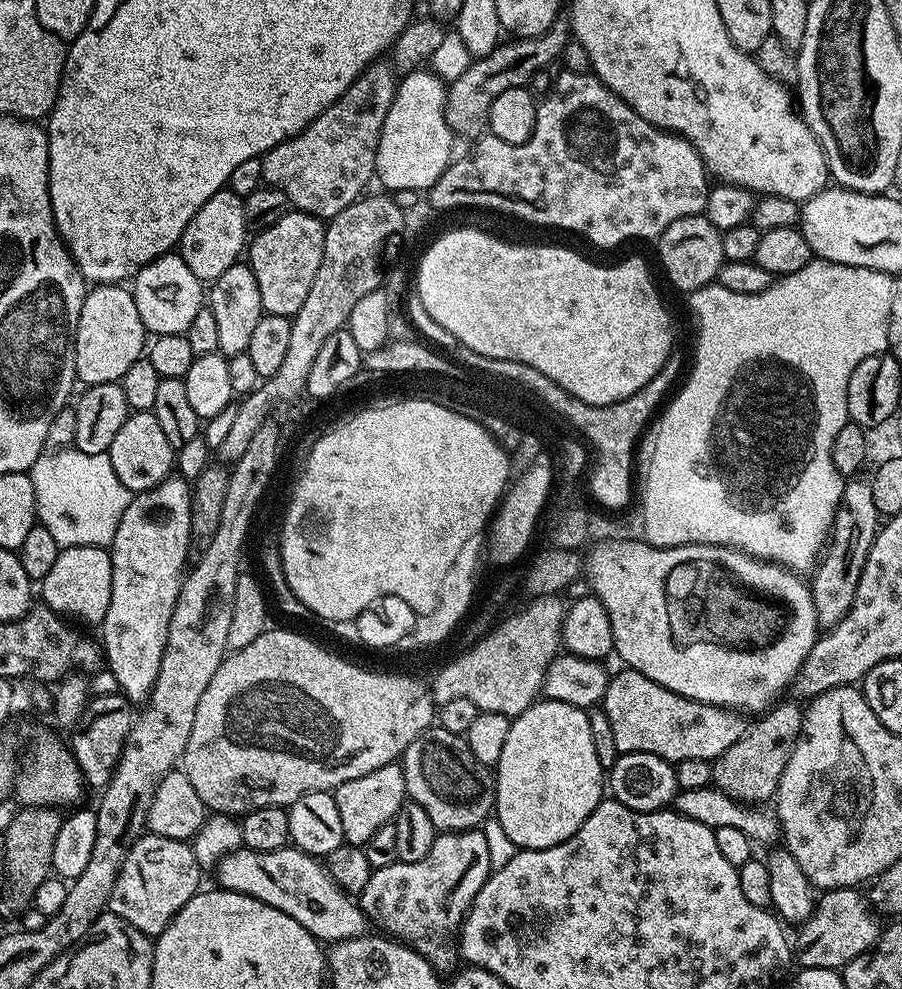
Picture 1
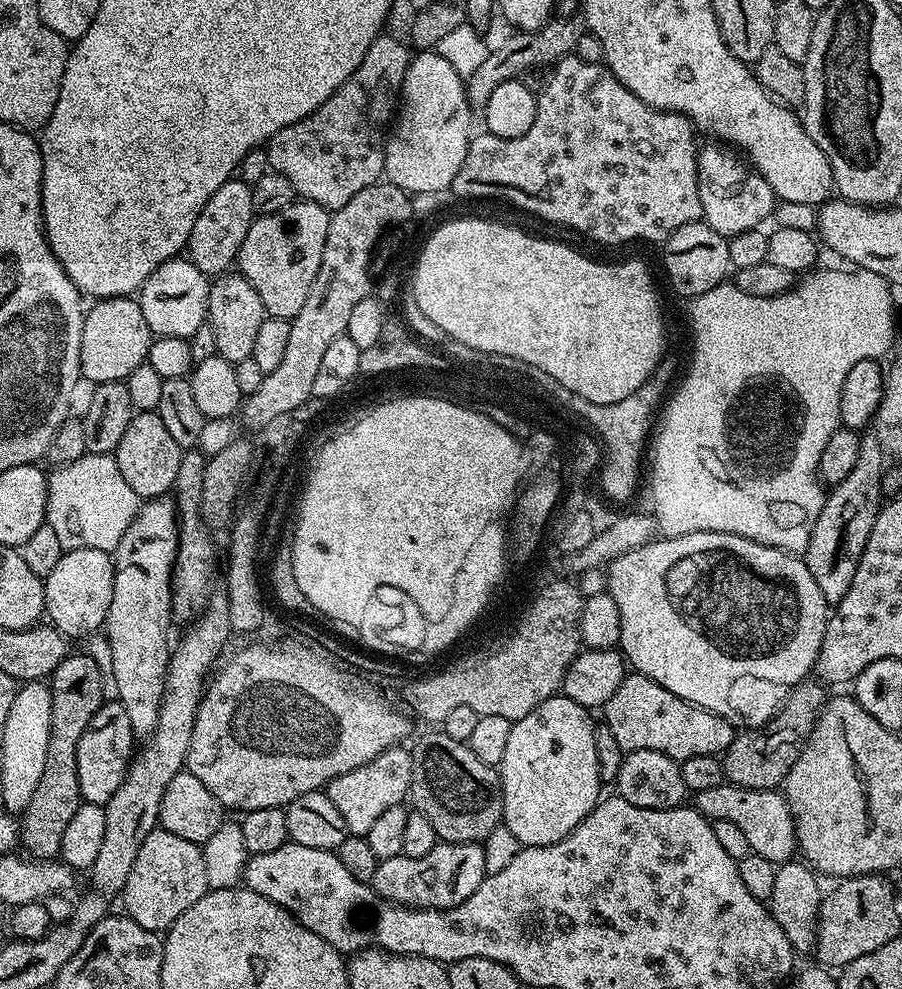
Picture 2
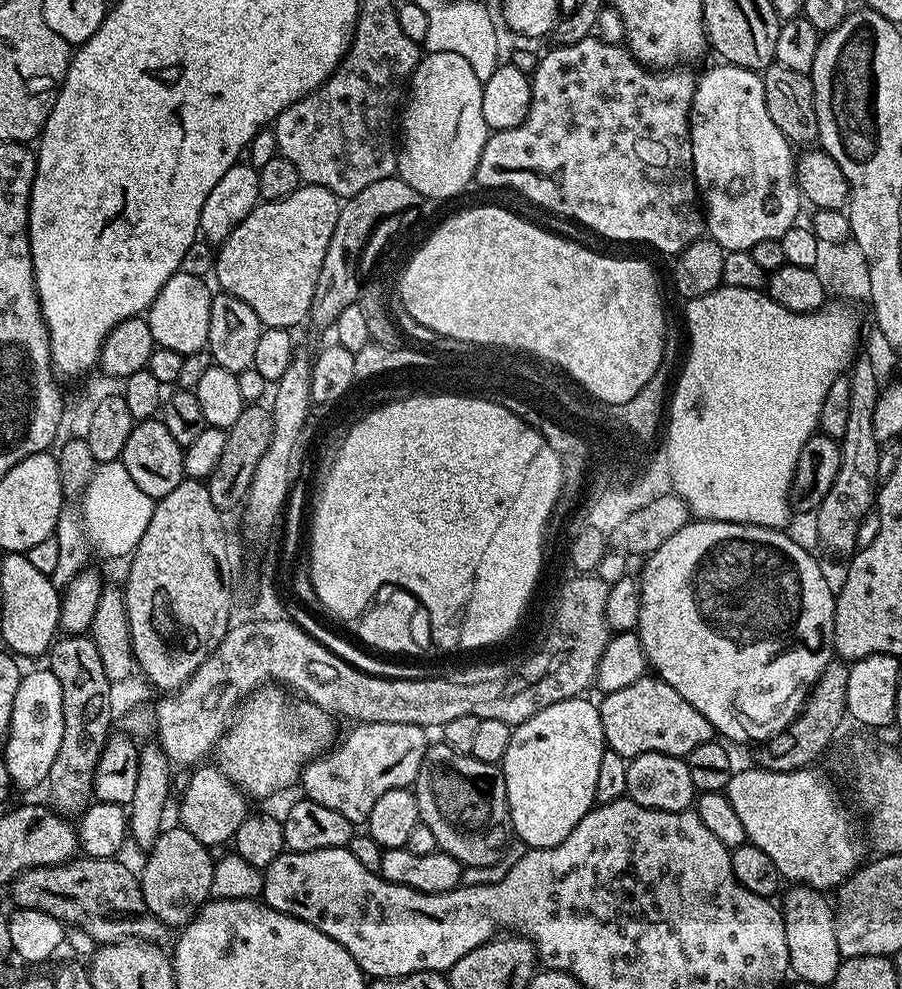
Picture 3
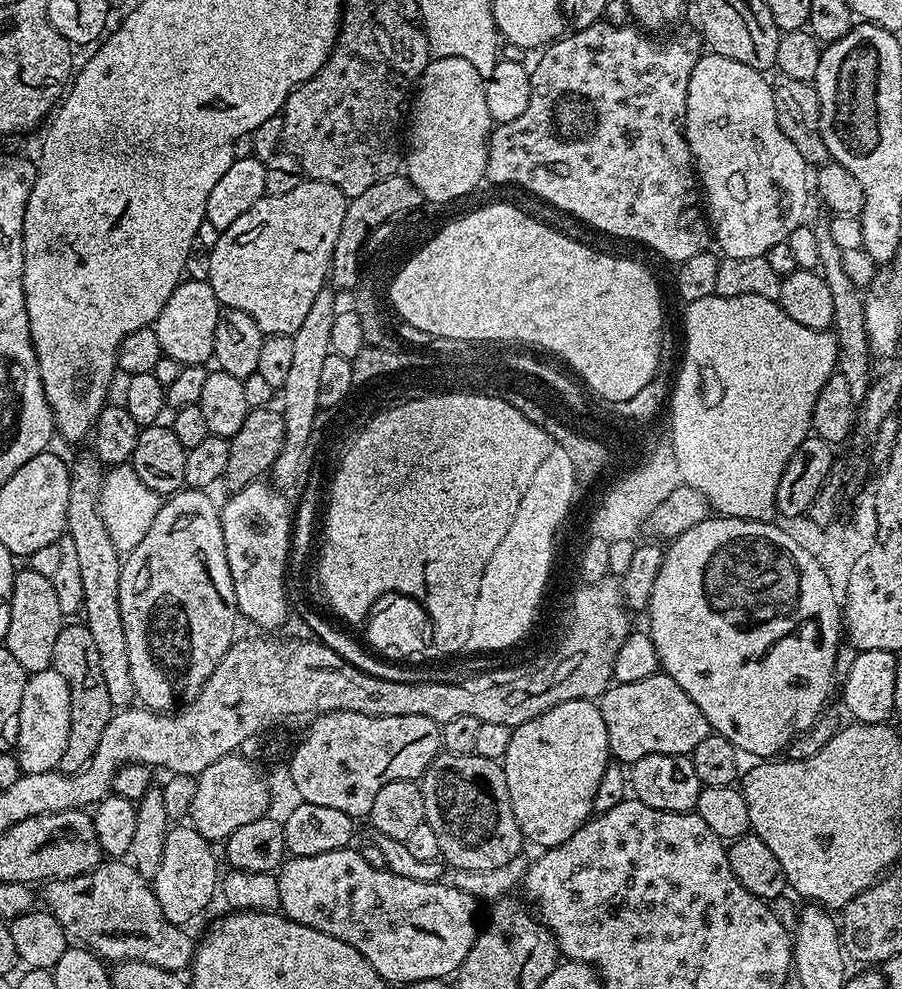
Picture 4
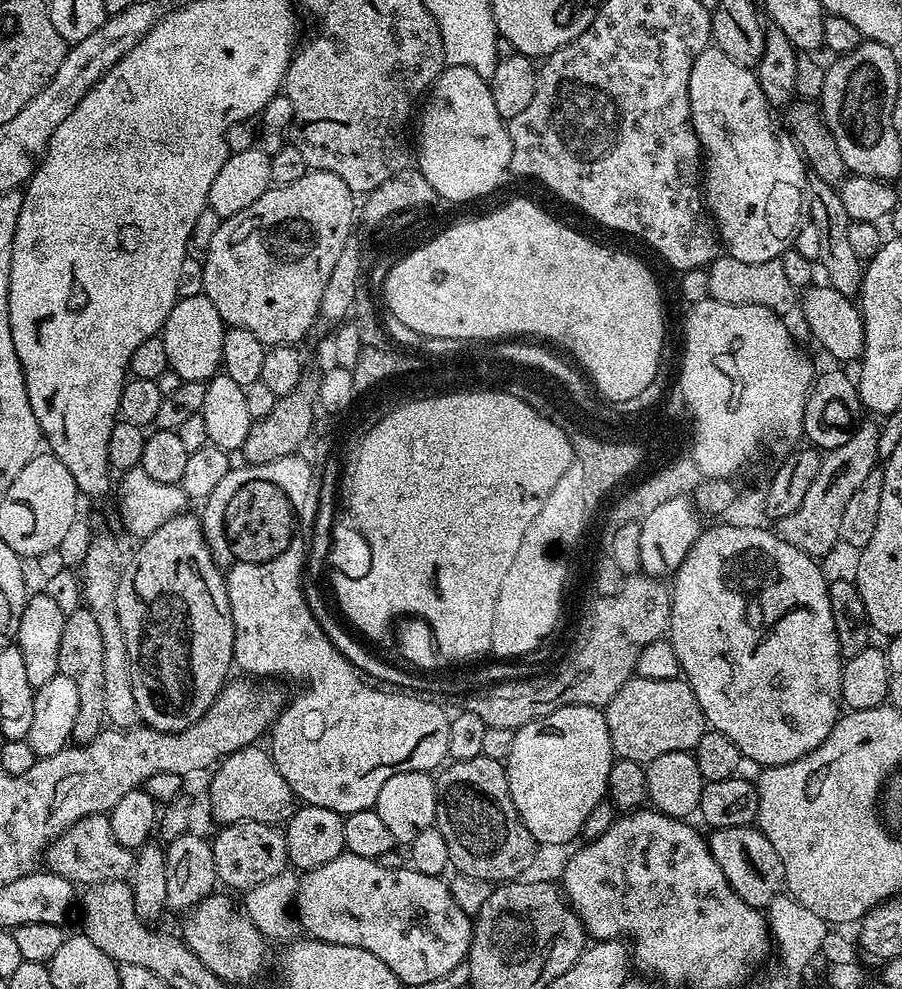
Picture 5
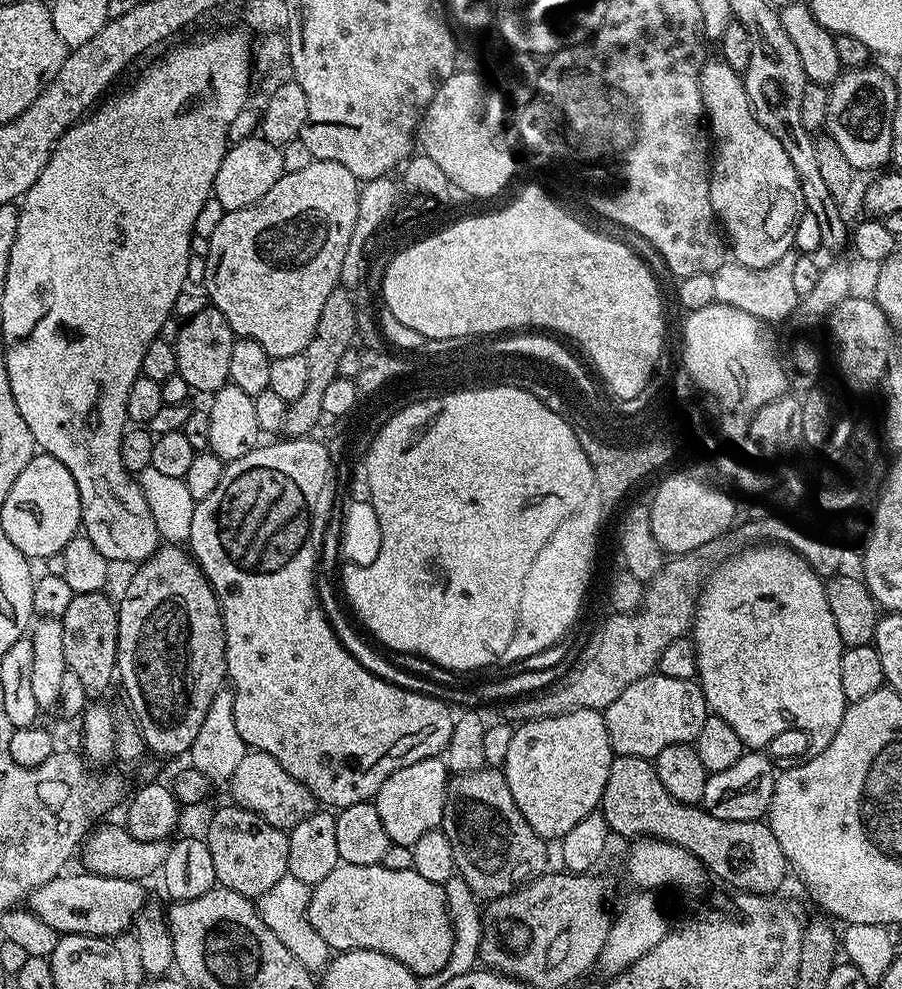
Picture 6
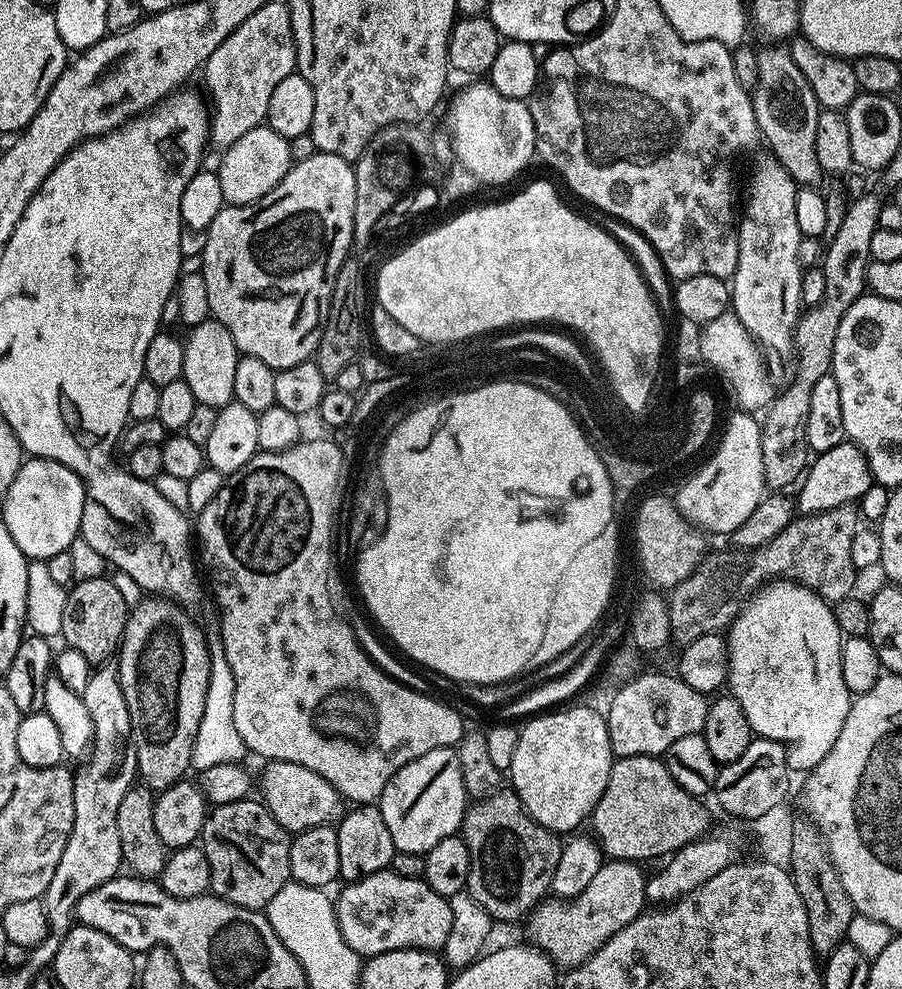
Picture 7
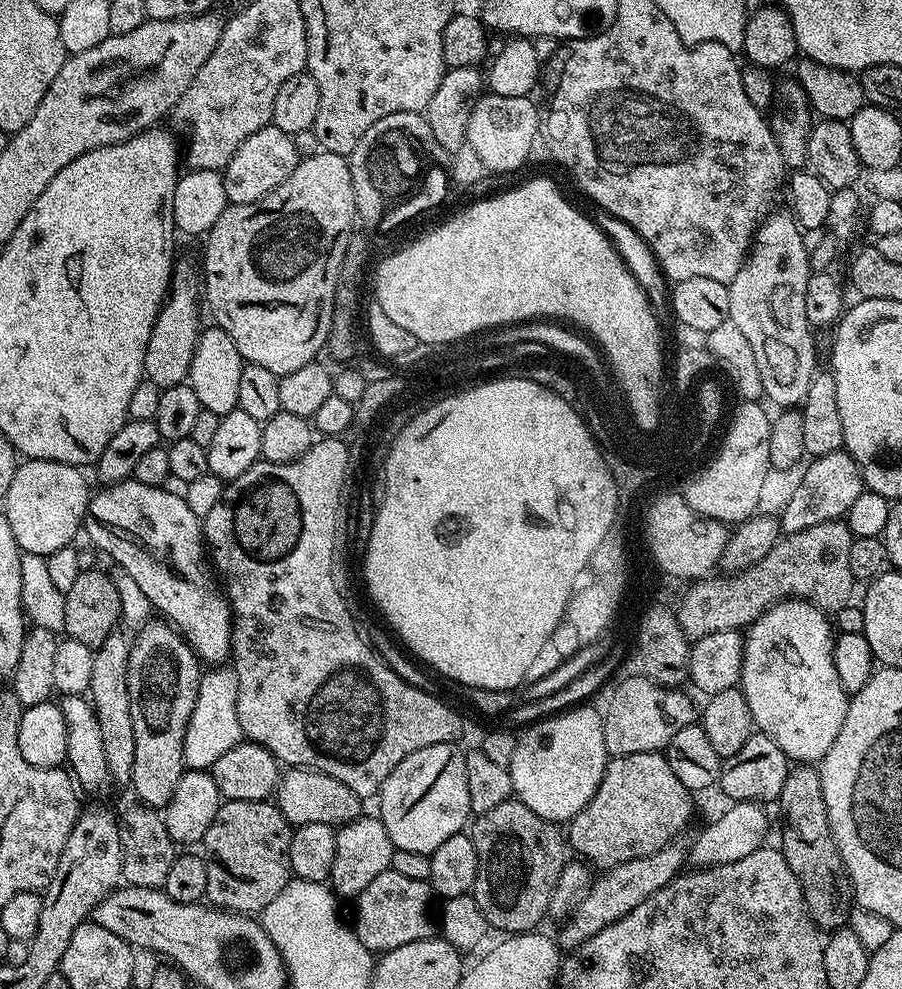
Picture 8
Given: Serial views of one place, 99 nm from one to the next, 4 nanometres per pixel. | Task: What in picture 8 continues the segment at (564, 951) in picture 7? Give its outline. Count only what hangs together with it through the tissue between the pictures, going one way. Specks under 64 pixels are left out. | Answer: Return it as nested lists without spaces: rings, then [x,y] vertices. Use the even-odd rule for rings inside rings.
[[[677,838],[654,854],[622,862],[617,868],[609,868],[603,874],[597,875],[592,881],[592,889],[586,902],[582,902],[582,906],[578,906],[578,910],[561,927],[564,929],[561,930],[560,936],[558,935],[559,947],[564,950],[579,948],[590,938],[594,938],[598,930],[618,922],[620,918],[630,914],[634,906],[642,906],[642,902],[650,898],[650,894],[662,890],[681,875],[690,860],[689,845],[687,843],[684,845],[682,841],[683,839]]]

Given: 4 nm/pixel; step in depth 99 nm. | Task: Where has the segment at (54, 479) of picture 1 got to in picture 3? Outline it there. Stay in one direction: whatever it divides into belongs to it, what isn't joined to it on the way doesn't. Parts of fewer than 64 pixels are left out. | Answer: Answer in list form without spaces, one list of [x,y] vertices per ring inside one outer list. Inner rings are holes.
[[[111,460],[99,465],[79,497],[82,527],[88,535],[89,545],[104,556],[131,557],[135,552],[146,526],[150,526],[154,501],[138,490],[134,478],[126,471],[124,461]]]

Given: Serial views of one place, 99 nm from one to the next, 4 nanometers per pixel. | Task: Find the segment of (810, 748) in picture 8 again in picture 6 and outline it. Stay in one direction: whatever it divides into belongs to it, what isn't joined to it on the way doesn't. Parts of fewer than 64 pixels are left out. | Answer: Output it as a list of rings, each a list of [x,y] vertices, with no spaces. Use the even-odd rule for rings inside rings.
[[[759,546],[748,548],[738,553],[731,560],[719,565],[707,577],[696,601],[696,619],[692,621],[690,639],[696,645],[696,675],[711,715],[722,718],[742,738],[745,749],[764,750],[775,745],[778,734],[791,728],[807,732],[810,737],[810,748],[813,753],[821,752],[832,741],[838,726],[842,726],[846,701],[842,694],[842,658],[845,646],[842,638],[838,638],[838,626],[834,626],[834,614],[830,614],[830,602],[826,602],[825,581],[812,571],[804,557],[799,556],[787,546]]]

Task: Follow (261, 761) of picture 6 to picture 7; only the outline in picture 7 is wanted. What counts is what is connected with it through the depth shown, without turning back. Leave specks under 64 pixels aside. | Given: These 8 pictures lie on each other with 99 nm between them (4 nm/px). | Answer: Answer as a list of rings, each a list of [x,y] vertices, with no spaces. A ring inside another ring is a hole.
[[[281,760],[267,761],[263,767],[264,773],[260,776],[259,799],[288,833],[305,832],[319,824],[327,824],[333,819],[332,815],[335,817],[341,811],[342,797],[334,790],[334,786],[330,786],[330,782],[326,782],[326,778],[322,778],[322,774],[314,774],[314,770],[306,770],[306,766],[298,766],[294,762],[282,762]]]

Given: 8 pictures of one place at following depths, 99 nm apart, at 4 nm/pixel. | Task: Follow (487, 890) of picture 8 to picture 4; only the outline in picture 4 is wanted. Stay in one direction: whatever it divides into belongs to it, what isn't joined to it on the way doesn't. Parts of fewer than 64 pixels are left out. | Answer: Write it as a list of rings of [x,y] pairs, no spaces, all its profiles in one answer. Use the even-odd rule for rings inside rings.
[[[441,751],[430,762],[419,786],[424,799],[425,821],[438,838],[441,857],[445,861],[448,859],[453,869],[494,870],[497,866],[510,862],[510,858],[514,858],[514,854],[518,854],[525,847],[524,835],[520,833],[514,810],[510,806],[510,790],[506,786],[506,774],[501,761],[475,754],[456,756],[453,752]]]

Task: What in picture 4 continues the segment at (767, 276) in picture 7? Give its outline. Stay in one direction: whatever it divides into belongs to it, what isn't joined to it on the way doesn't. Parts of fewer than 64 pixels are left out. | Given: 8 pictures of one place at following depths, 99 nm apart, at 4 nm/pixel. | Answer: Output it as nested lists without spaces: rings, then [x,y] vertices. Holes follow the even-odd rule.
[[[715,54],[701,55],[690,74],[690,86],[686,94],[686,114],[684,115],[684,137],[690,146],[692,162],[696,166],[699,187],[702,189],[703,199],[706,201],[706,216],[710,221],[710,232],[714,237],[714,244],[724,256],[730,258],[758,258],[767,257],[770,246],[778,246],[778,242],[787,240],[794,229],[805,223],[804,211],[808,208],[808,188],[810,192],[810,166],[798,154],[794,142],[782,134],[778,126],[778,118],[774,110],[774,88],[769,77],[763,72],[754,70],[750,66],[742,66],[742,62],[734,62],[734,58],[722,58]]]

